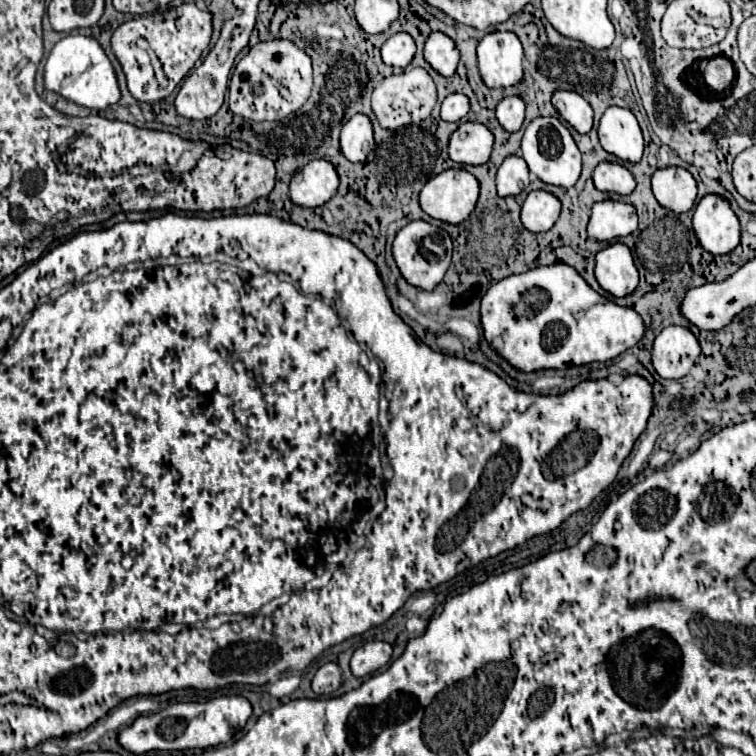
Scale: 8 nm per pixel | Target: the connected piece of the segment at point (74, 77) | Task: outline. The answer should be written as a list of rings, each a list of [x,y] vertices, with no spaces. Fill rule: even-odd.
[[[67,35],[51,51],[45,65],[45,89],[59,93],[61,97],[83,105],[87,109],[107,109],[121,99],[121,89],[117,83],[115,69],[105,55],[103,47],[95,37],[85,35]]]

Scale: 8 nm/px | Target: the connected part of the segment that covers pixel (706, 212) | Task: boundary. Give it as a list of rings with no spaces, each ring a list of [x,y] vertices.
[[[705,195],[693,213],[693,229],[705,251],[725,255],[739,245],[739,219],[721,195]]]

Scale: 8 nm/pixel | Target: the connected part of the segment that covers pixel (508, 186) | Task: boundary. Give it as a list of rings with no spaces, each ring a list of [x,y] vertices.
[[[511,155],[501,163],[497,171],[497,193],[501,197],[515,197],[529,185],[529,169],[525,159],[519,155]]]

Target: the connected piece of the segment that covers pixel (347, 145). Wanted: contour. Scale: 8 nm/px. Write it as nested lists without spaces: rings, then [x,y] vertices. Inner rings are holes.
[[[365,113],[353,115],[341,129],[341,151],[343,155],[357,163],[365,161],[365,157],[373,149],[373,123]]]

